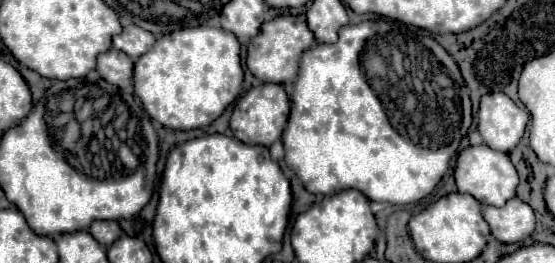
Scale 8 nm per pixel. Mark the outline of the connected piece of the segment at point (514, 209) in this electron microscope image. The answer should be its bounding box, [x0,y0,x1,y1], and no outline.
[483,198,535,244]

